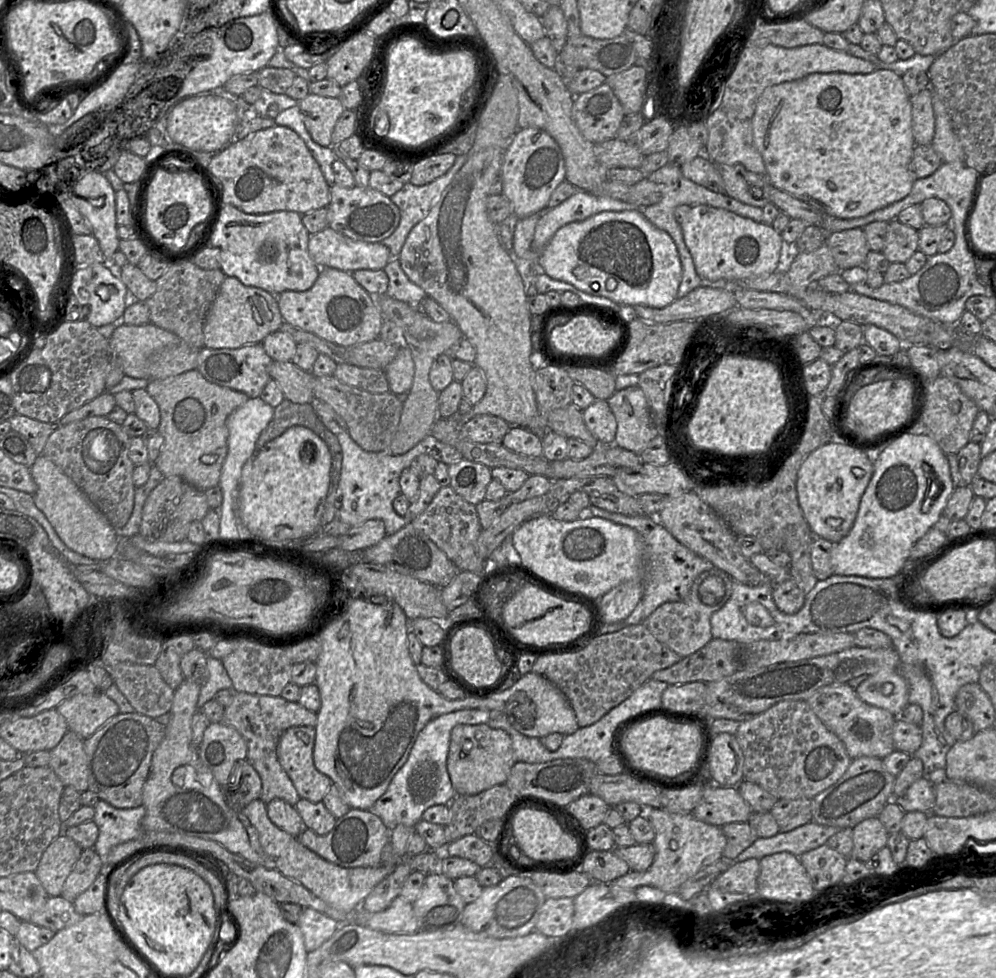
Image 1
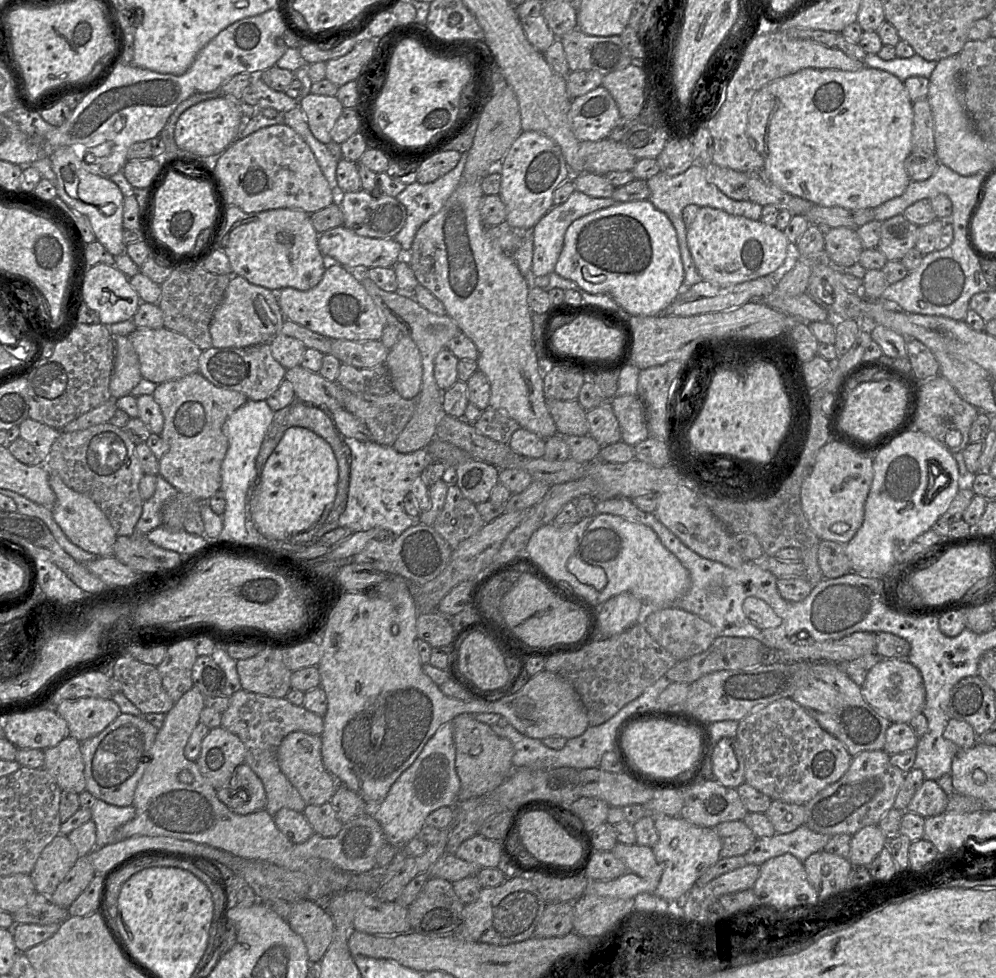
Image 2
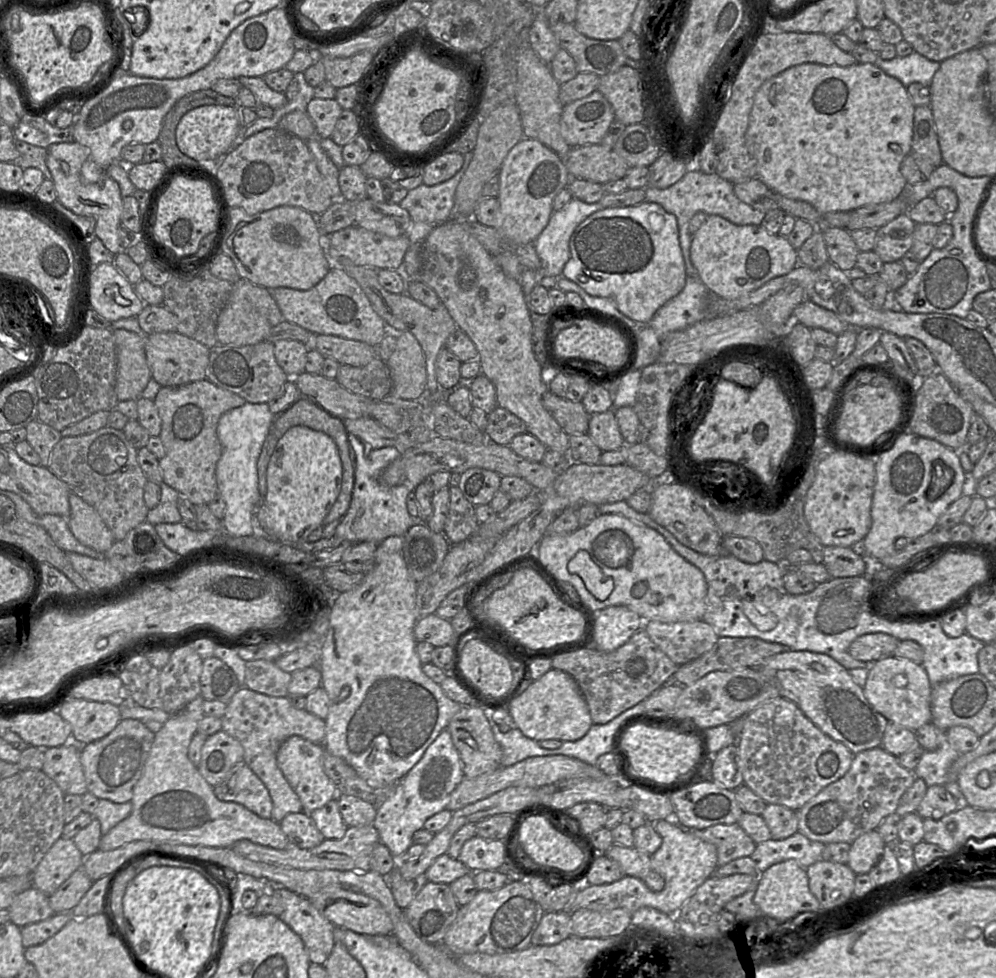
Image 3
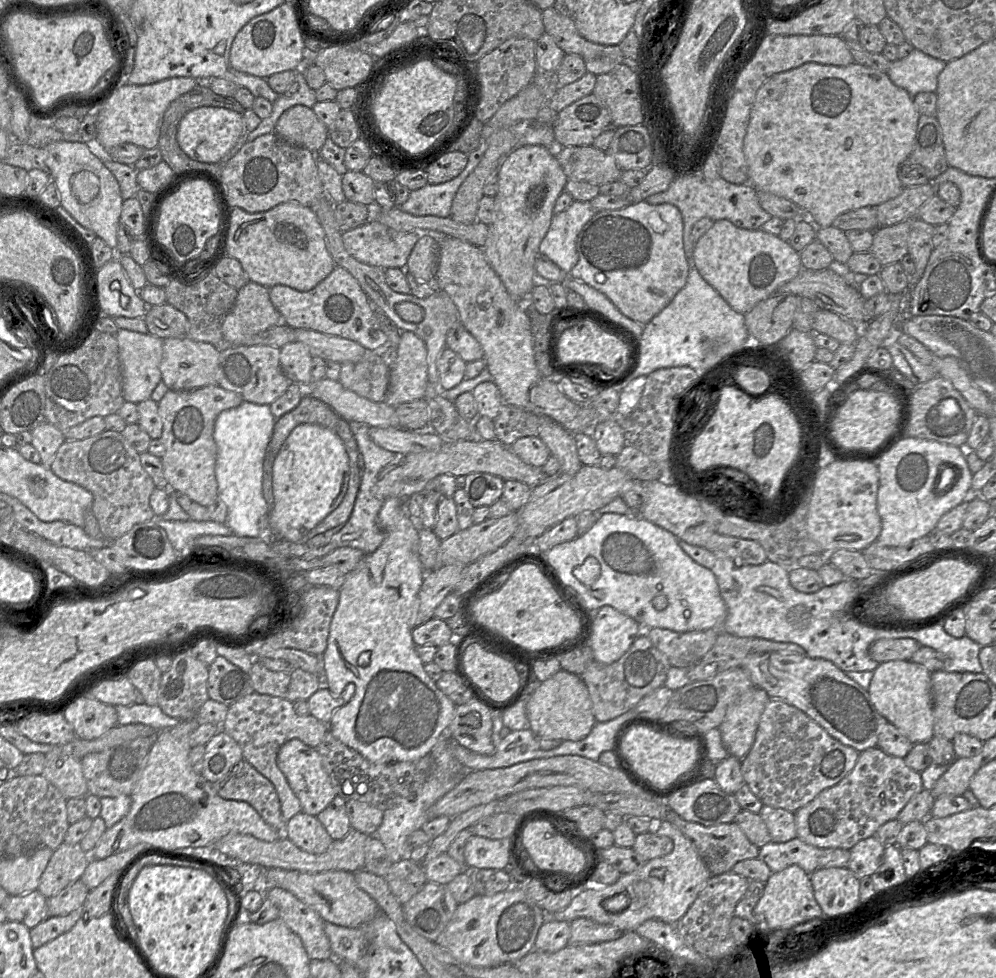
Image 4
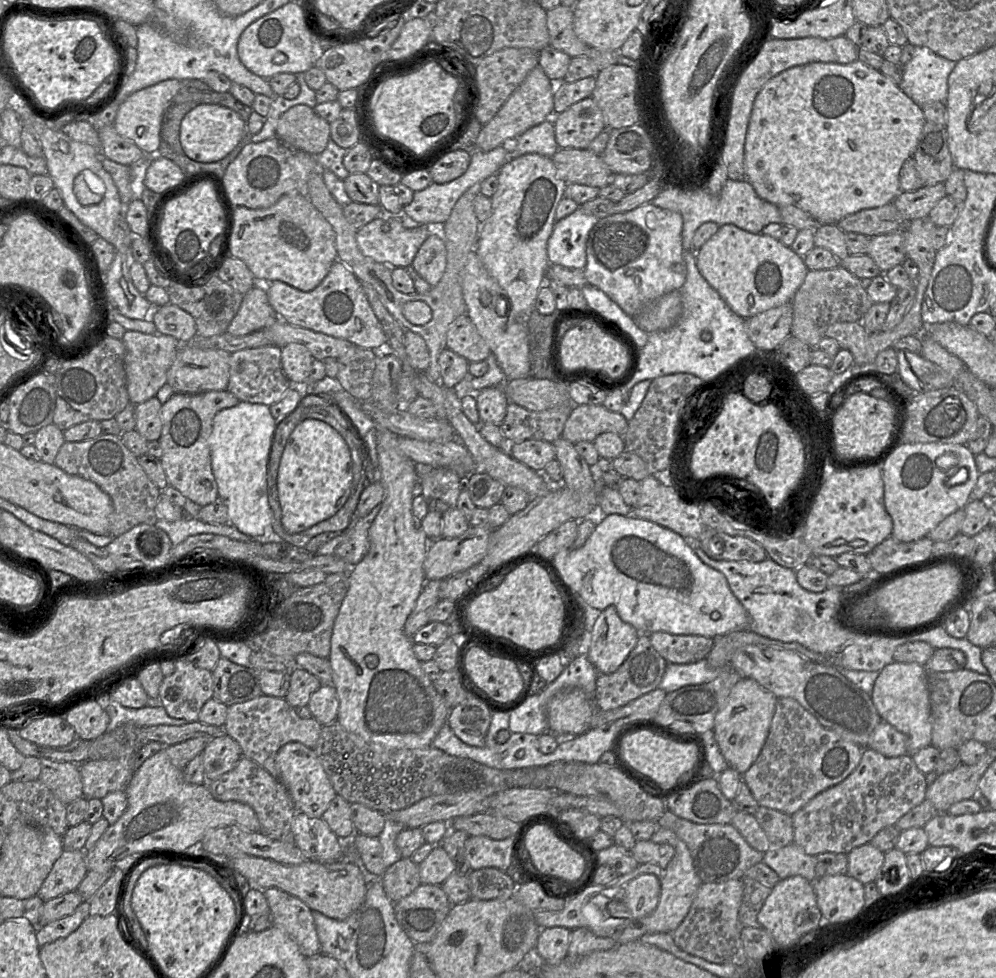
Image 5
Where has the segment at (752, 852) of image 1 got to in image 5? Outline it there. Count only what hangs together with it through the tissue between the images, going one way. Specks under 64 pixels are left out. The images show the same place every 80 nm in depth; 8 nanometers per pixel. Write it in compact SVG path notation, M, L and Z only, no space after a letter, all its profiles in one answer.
M791 843L779 849L770 848L763 854L763 861L773 869L779 879L800 875L808 881L815 879L816 856L809 855Z

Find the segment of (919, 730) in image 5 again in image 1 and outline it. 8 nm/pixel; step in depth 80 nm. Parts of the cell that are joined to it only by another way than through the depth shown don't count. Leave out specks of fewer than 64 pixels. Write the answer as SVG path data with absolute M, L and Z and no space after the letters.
M881 670L869 675L855 692L865 703L883 708L896 717L909 704L908 684L897 670Z

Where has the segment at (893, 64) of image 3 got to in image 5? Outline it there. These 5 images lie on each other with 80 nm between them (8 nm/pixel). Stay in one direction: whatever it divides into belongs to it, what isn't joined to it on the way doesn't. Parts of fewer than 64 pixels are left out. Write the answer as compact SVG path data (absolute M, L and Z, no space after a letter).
M916 46L911 60L903 65L903 78L899 88L918 106L930 102L945 103L948 94L948 77L955 66L955 61L939 56L927 47Z

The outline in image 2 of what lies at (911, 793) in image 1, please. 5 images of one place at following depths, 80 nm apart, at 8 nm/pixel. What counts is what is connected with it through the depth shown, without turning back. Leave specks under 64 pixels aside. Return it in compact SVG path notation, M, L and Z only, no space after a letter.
M925 779L907 806L907 811L926 817L936 816L946 811L948 795L935 780Z

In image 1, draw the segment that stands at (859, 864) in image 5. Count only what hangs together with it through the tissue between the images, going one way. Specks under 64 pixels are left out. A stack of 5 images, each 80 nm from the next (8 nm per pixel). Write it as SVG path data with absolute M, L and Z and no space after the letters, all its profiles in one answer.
M865 819L852 828L853 849L851 856L867 862L881 848L887 846L888 832L880 819Z

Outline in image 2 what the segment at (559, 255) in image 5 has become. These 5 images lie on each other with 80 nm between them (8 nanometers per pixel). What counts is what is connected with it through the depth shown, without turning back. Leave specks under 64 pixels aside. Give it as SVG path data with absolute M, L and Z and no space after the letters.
M574 191L566 202L552 207L532 229L533 259L531 271L534 277L549 275L554 271L563 248L565 232L572 222L594 211L613 206L616 203L623 202L615 202L612 198L592 198L582 192Z

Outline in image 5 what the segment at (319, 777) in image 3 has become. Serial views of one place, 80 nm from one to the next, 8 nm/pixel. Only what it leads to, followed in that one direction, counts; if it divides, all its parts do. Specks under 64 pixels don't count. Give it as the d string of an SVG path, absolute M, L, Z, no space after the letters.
M288 742L277 752L275 763L279 771L279 780L287 788L297 812L321 818L337 793L314 748L309 748L300 742Z

